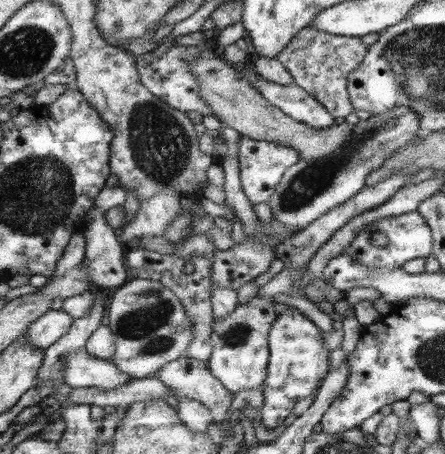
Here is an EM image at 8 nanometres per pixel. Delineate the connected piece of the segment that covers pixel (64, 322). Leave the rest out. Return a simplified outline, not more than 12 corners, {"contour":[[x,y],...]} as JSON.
{"contour":[[49,310],[26,329],[25,343],[44,352],[74,317]]}

